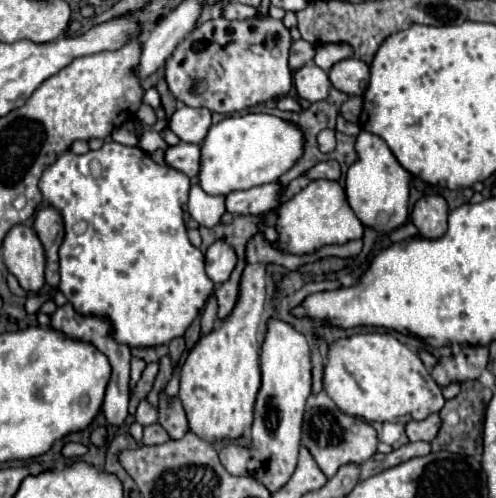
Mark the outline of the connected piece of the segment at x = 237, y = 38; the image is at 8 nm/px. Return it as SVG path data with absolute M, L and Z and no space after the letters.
M224 17L206 21L196 27L178 47L176 53L166 61L166 83L174 97L188 107L206 107L212 113L234 113L256 103L284 97L292 89L292 71L288 67L288 51L292 39L290 31L282 21L272 17L266 19L244 19L244 21L228 21Z

